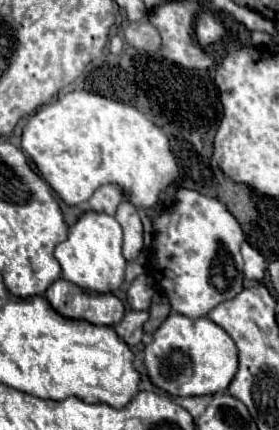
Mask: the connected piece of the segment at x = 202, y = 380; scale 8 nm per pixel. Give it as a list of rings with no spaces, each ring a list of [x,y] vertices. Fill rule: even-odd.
[[[170,312],[162,326],[154,332],[154,340],[146,346],[144,354],[144,364],[152,384],[172,396],[222,394],[228,390],[228,384],[238,370],[236,344],[218,324],[210,318],[186,318],[178,312]],[[164,362],[188,362],[188,374],[184,368],[162,368]]]

